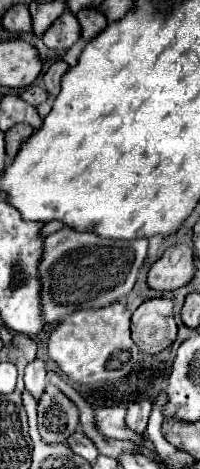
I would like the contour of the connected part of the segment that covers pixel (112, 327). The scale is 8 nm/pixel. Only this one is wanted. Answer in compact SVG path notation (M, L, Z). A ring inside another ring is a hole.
M122 303L72 313L50 333L50 359L56 361L60 371L76 383L100 383L126 377L140 359L140 351L130 339L130 315L132 313Z

